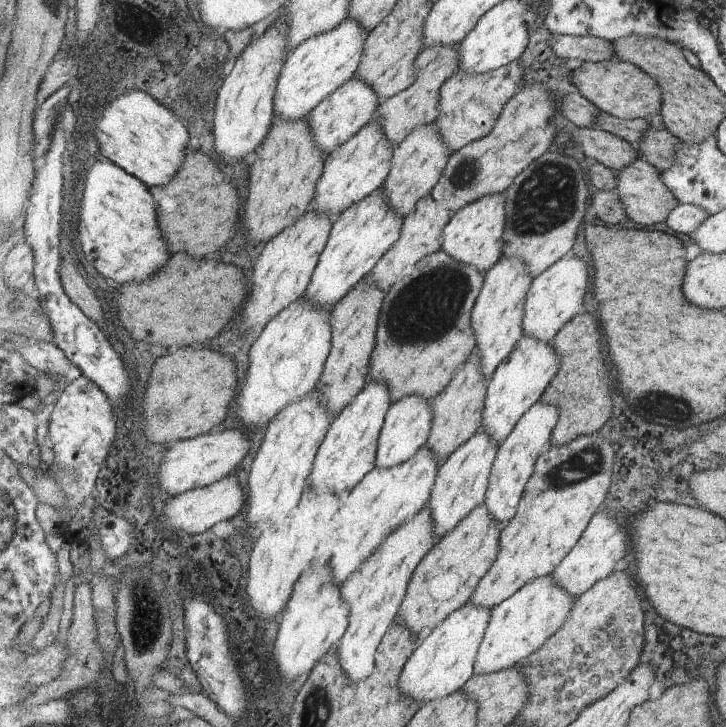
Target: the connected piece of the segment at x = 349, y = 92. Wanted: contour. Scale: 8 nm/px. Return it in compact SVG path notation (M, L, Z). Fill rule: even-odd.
M351 79L322 100L308 115L313 142L329 155L337 151L339 146L343 146L376 118L377 108L381 106L382 101L381 96L363 80Z

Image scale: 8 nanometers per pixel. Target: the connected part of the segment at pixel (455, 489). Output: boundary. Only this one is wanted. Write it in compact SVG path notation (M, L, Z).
M481 429L475 436L471 436L463 446L459 446L453 454L441 464L433 494L430 501L431 516L435 524L435 532L441 536L450 534L459 523L463 522L474 508L483 504L486 492L490 486L491 473L499 452L500 445L489 438L489 434Z

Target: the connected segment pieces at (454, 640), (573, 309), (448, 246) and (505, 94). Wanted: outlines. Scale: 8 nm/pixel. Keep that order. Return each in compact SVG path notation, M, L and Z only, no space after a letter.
M469 602L424 635L403 669L403 676L399 680L401 692L425 706L437 698L445 698L457 690L462 690L476 674L477 655L491 624L491 618L493 608L475 606L473 602Z
M570 254L558 260L547 268L543 274L535 278L525 304L525 318L523 318L524 334L543 340L554 342L556 336L581 312L589 278L594 278L593 268L587 268L582 258Z
M505 193L489 194L456 212L453 220L443 230L442 250L457 262L469 264L486 273L504 256L503 234L507 226L507 196Z
M519 58L507 66L485 74L465 74L459 71L447 81L441 91L441 114L435 123L453 153L491 134L502 115L503 108L522 90L519 83L523 78L523 70L522 60Z

